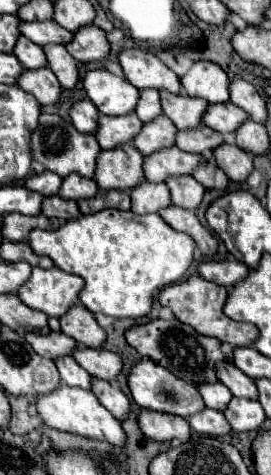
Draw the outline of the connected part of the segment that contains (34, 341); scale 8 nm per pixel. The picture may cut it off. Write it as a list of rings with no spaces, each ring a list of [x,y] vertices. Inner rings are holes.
[[[50,332],[46,336],[42,334],[26,334],[26,340],[30,342],[30,346],[44,358],[56,360],[60,356],[72,356],[74,350],[78,350],[78,342],[74,342],[74,338],[58,334],[58,332]]]

